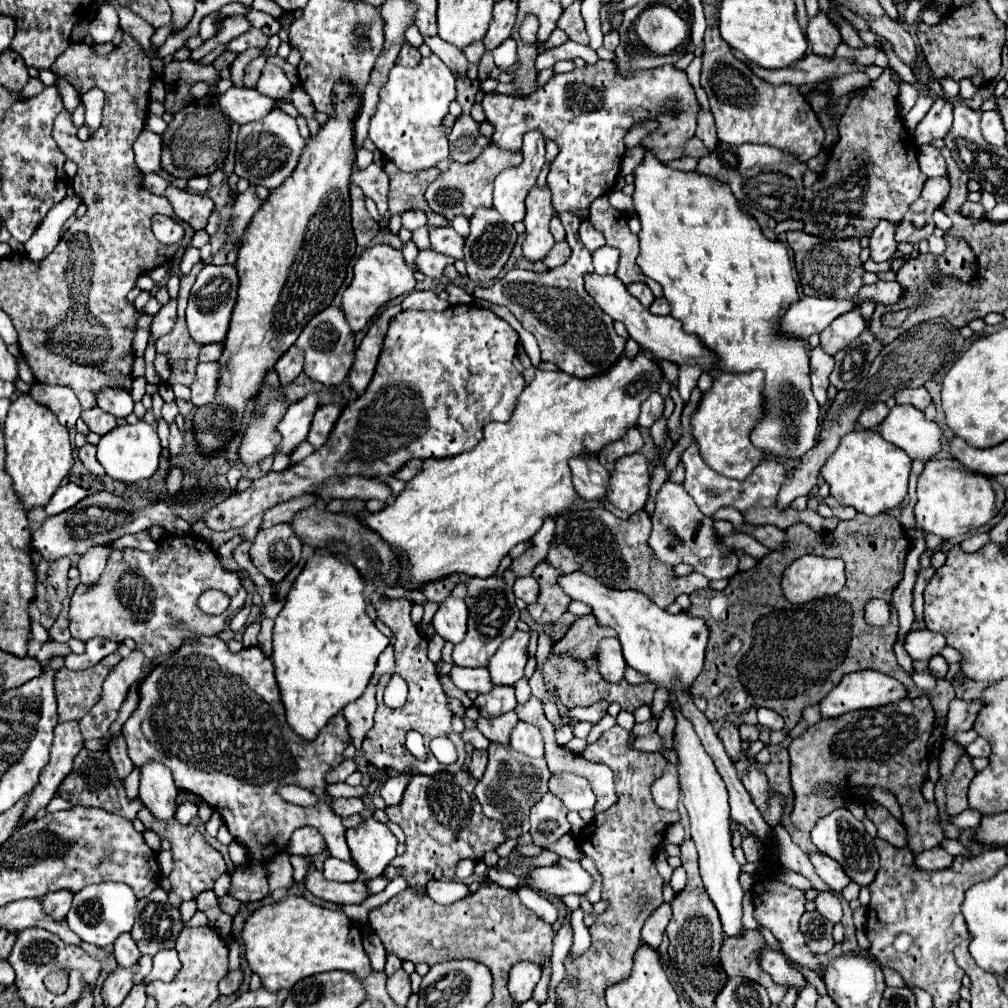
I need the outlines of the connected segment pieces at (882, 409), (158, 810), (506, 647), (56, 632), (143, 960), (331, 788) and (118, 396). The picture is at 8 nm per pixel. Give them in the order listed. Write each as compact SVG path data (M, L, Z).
M879 402L879 404L863 410L863 414L859 416L859 424L861 424L863 428L877 428L877 426L887 418L887 414L889 414L887 404Z
M151 762L141 766L139 798L157 820L167 822L175 816L177 792L179 790L173 782L169 768L165 768L163 764L151 764Z
M517 630L509 640L501 644L501 648L489 662L493 684L513 686L523 676L527 664L527 646L529 646L529 634L523 630Z
M66 597L63 600L63 610L61 610L61 614L59 614L59 618L57 618L57 622L51 626L51 638L53 640L57 640L57 642L67 642L69 638L71 638L71 632L69 632L69 628L67 628L67 610L69 610L70 606L70 597Z
M144 955L138 961L139 968L135 974L134 984L140 983L152 970L152 957Z
M337 782L337 784L329 784L327 792L333 798L341 798L341 796L367 796L367 788L365 786L349 786L347 782Z
M105 388L97 396L97 406L115 418L127 418L133 412L131 394L123 388Z

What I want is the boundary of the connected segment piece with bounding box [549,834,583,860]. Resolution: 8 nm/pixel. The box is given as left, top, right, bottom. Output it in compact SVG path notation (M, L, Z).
M565 834L565 836L555 844L555 848L549 848L549 850L557 852L559 856L571 858L571 860L579 860L579 858L583 856L583 852L579 850L579 846L577 846L577 842L575 842L573 834Z

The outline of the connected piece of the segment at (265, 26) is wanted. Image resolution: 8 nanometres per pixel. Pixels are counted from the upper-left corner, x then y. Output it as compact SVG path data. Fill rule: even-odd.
M245 8L245 18L251 22L251 26L263 30L267 36L279 34L279 30L281 30L279 20L275 20L273 16L269 16L269 14L265 14L265 12L259 12L259 10L255 10L255 8Z

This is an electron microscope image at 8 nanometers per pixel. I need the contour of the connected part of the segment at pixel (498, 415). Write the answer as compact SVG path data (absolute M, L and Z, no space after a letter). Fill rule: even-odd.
M457 304L457 306L449 306L445 308L443 312L425 312L425 310L403 310L399 312L391 322L389 322L389 330L387 330L387 336L383 340L383 350L381 350L381 356L379 356L379 362L377 362L377 368L375 368L375 374L373 374L373 380L371 384L367 386L367 390L351 404L347 404L339 416L339 420L335 422L327 442L315 450L311 456L307 456L301 464L295 464L283 472L271 472L271 474L265 474L263 478L255 480L245 492L235 492L231 494L229 498L225 498L221 504L213 506L205 516L203 520L207 522L209 528L213 530L231 530L231 528L241 528L245 526L253 516L257 514L265 514L269 508L281 504L281 502L287 502L287 500L293 500L293 498L301 498L305 494L313 494L317 488L321 488L329 478L333 476L363 476L363 478L375 478L375 476L393 476L395 472L399 472L403 468L403 464L407 464L409 460L413 458L421 458L421 460L429 460L429 458L451 458L451 456L457 456L457 454L463 454L467 450L473 450L477 446L477 442L483 438L483 426L489 424L489 422L507 422L511 416L513 416L513 410L515 410L515 404L521 396L521 392L525 390L525 380L523 376L515 370L513 366L513 356L517 354L517 342L519 342L519 336L517 332L509 326L509 322L505 322L503 318L499 318L497 314L493 314L491 310L485 310L485 308L479 308L475 304Z

